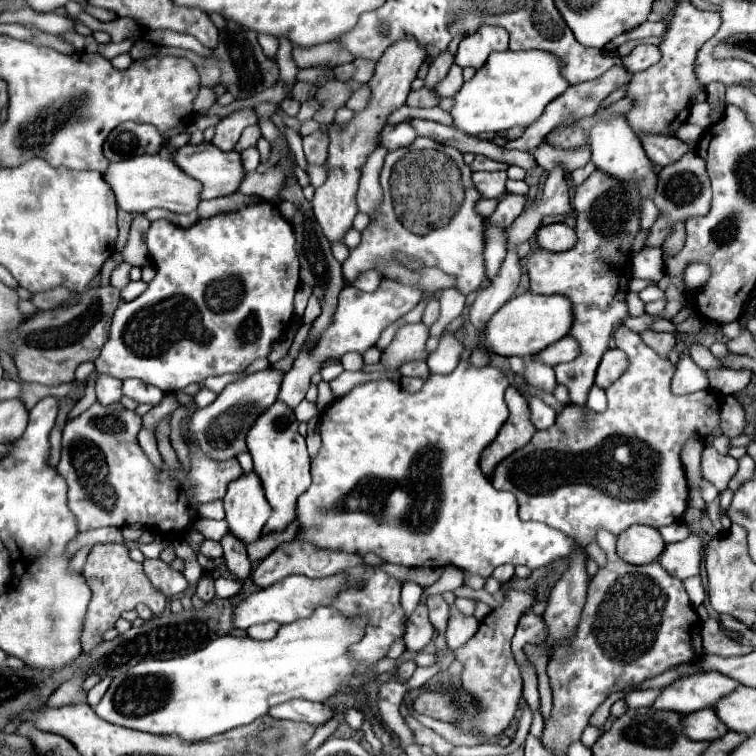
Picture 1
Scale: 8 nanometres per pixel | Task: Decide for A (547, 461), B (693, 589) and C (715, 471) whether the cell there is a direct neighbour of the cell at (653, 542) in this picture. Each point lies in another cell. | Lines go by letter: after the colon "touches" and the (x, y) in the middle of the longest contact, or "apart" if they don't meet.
A: touches (638, 524)
B: apart
C: apart

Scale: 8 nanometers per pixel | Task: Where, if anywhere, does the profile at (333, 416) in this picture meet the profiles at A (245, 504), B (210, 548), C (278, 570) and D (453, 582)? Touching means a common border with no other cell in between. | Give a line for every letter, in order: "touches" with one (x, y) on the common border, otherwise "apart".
A: apart
B: apart
C: touches (328, 548)
D: touches (454, 566)

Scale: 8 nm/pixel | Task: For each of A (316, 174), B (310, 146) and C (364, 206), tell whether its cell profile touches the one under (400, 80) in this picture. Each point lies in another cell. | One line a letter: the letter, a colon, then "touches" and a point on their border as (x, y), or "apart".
A: touches (325, 178)
B: touches (329, 140)
C: touches (359, 179)

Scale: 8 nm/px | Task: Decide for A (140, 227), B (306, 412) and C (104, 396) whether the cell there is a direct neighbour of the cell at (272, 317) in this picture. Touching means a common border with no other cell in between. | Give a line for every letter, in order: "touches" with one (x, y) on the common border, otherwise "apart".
A: touches (146, 243)
B: apart
C: touches (110, 376)

